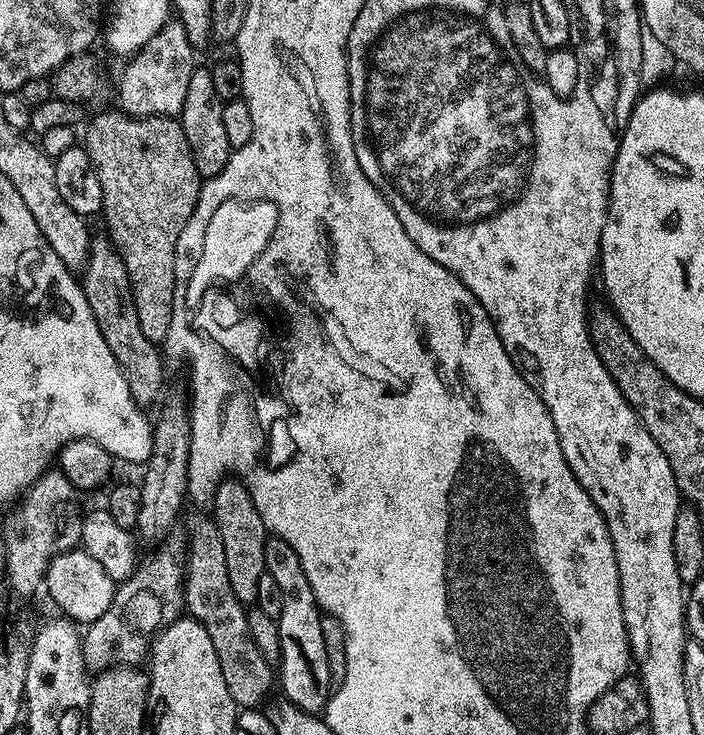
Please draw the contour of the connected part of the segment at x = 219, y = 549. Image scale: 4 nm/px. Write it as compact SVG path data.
M207 515L205 516L206 517L200 516L197 518L196 521L193 522L192 540L190 536L190 543L187 545L187 548L186 548L186 571L184 573L184 607L186 609L187 615L191 617L191 619L197 620L197 622L202 624L204 626L204 629L206 630L206 634L210 634L210 642L213 643L214 652L218 656L219 666L222 668L222 676L226 681L227 690L230 691L230 696L234 698L237 704L237 707L240 707L241 709L244 709L244 710L254 710L262 706L260 704L265 700L271 688L274 688L276 674L275 674L273 665L271 664L271 661L268 661L265 658L265 656L261 654L261 651L258 650L258 646L253 640L253 636L250 634L248 614L247 614L247 609L245 608L245 605L241 603L239 598L237 598L237 595L234 594L234 590L231 589L230 576L227 573L227 569L226 569L225 546L223 546L222 544L221 534L217 530L215 519L209 518Z

